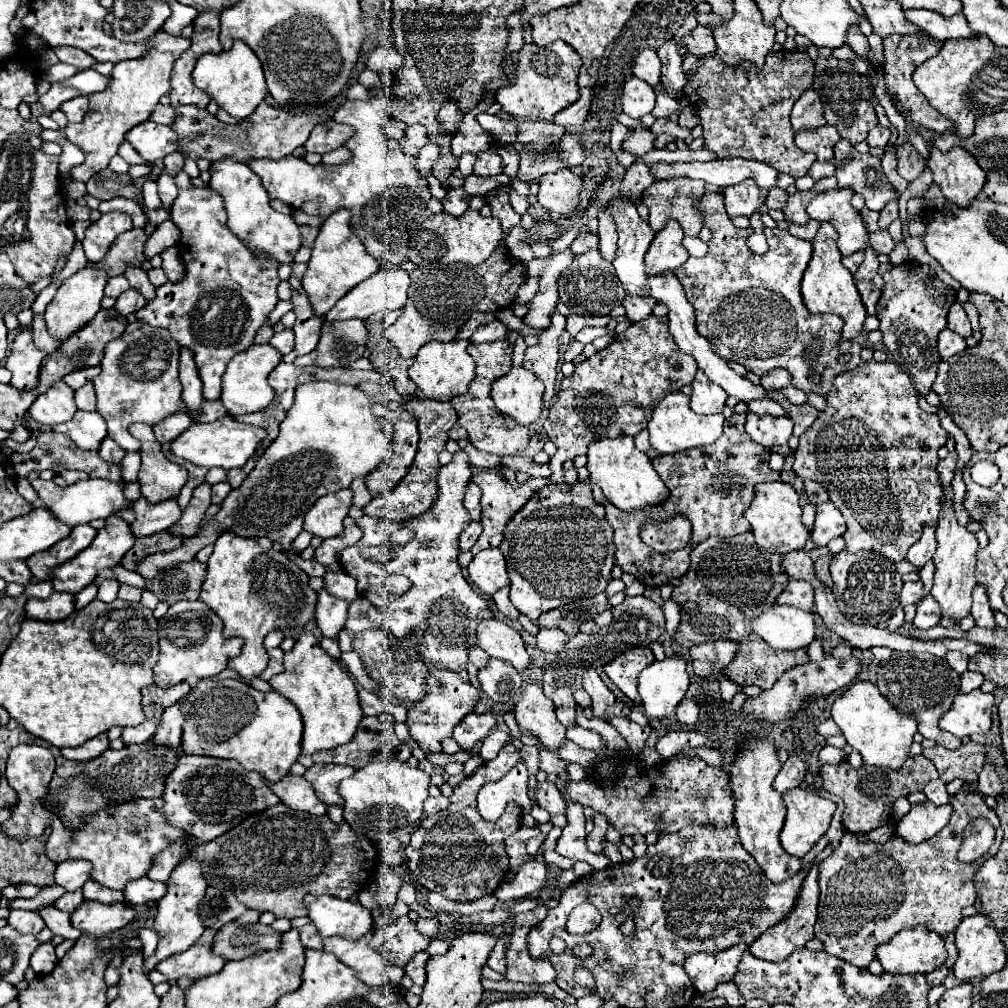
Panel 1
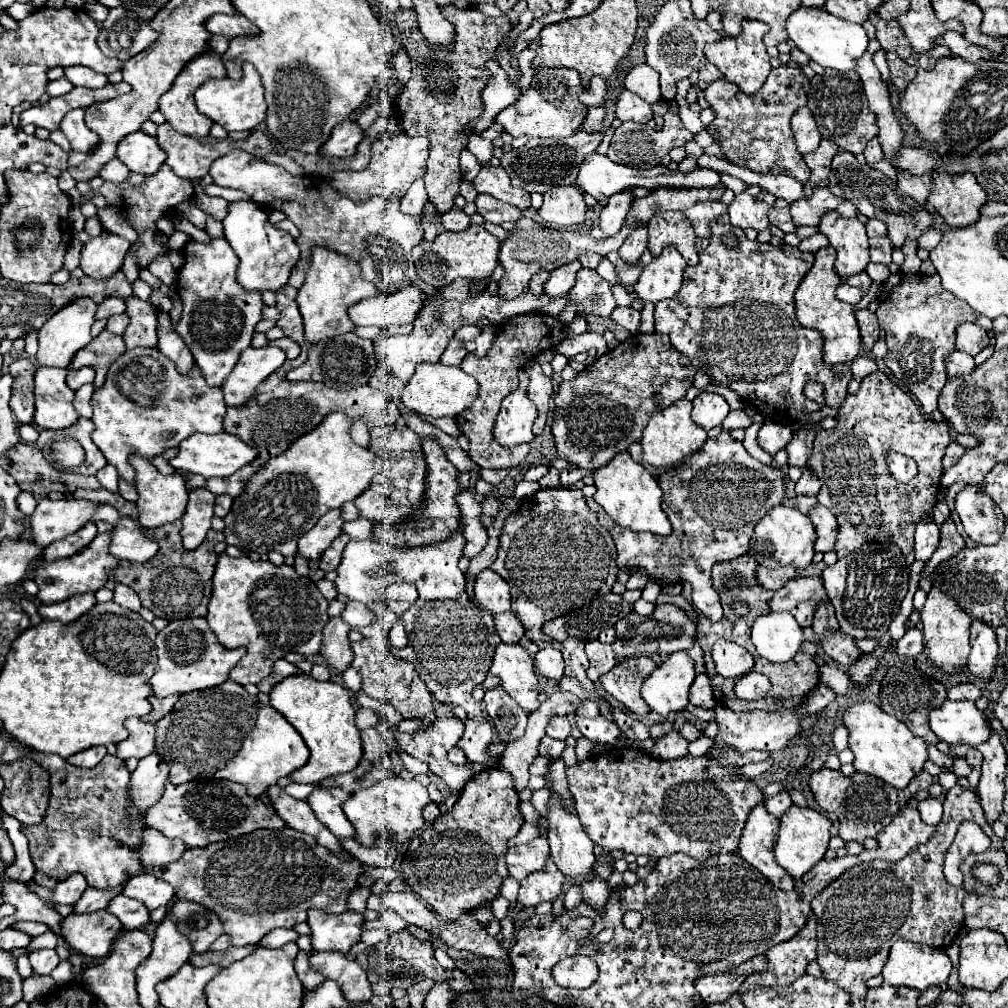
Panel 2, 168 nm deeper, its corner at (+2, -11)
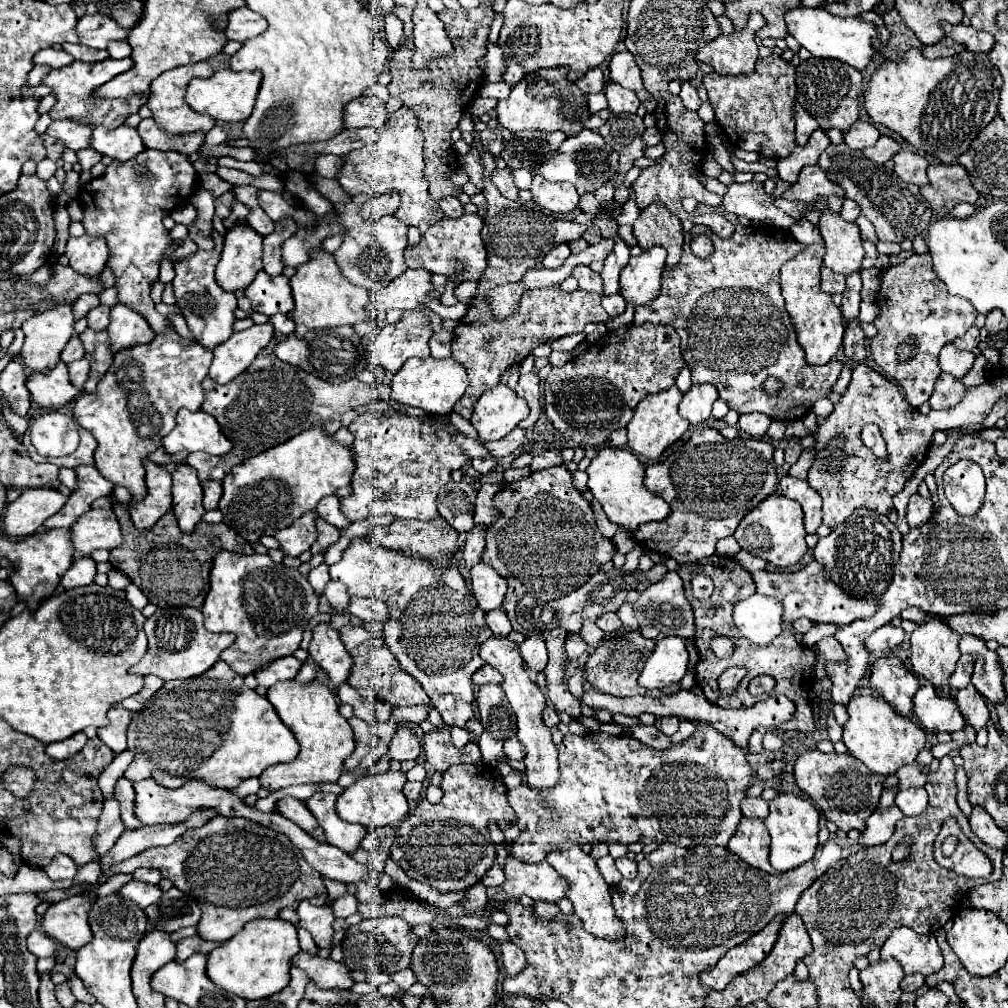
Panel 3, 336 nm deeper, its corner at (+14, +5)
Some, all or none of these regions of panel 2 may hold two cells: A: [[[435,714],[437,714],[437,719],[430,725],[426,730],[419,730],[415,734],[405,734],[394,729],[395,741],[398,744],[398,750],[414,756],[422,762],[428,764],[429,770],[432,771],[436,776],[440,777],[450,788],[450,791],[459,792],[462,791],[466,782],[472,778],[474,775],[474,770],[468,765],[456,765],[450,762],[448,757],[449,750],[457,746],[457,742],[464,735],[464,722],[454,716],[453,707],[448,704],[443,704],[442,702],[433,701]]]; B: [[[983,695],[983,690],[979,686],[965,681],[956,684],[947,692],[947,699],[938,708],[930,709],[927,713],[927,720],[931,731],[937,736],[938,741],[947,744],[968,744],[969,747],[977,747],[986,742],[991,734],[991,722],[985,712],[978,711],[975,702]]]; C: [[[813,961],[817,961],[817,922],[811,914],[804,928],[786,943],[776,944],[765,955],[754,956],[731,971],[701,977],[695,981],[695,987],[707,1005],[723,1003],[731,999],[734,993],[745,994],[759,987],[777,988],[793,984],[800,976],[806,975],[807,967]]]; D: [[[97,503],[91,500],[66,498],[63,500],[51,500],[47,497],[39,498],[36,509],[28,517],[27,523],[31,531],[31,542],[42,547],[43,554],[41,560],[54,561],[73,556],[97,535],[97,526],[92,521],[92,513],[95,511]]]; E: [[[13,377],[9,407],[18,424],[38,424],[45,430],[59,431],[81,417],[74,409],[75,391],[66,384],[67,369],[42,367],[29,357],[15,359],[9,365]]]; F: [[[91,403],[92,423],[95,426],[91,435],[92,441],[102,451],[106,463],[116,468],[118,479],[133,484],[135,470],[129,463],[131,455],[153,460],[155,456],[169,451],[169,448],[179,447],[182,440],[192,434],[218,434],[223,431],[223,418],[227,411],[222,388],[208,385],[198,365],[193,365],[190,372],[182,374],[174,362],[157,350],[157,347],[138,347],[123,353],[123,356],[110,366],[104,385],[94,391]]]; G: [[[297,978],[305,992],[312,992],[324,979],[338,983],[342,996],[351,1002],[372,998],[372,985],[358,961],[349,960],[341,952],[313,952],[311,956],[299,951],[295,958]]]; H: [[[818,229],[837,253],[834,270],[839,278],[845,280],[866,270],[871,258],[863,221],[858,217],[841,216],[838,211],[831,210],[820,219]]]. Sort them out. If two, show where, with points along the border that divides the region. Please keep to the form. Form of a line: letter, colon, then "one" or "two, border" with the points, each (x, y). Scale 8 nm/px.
A: one
B: two, border (947, 699), (971, 700), (974, 702)
C: two, border (765, 954), (768, 966), (761, 972), (752, 973), (741, 984), (740, 993)
D: two, border (91, 521), (89, 520), (84, 523), (76, 531), (56, 539), (43, 549)
E: two, border (37, 365), (32, 388), (34, 401), (33, 421)
F: one
G: two, border (309, 956), (309, 965), (323, 979)
H: one

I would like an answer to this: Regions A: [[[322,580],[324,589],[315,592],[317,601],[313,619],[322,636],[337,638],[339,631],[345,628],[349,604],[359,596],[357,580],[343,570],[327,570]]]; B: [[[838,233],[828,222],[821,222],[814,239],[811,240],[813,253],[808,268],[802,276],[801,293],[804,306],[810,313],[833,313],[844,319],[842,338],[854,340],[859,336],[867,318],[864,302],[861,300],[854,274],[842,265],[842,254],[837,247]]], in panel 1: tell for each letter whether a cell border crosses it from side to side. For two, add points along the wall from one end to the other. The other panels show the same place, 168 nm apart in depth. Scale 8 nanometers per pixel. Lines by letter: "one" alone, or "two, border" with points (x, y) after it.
A: two, border (324, 588), (337, 596), (349, 603)
B: one

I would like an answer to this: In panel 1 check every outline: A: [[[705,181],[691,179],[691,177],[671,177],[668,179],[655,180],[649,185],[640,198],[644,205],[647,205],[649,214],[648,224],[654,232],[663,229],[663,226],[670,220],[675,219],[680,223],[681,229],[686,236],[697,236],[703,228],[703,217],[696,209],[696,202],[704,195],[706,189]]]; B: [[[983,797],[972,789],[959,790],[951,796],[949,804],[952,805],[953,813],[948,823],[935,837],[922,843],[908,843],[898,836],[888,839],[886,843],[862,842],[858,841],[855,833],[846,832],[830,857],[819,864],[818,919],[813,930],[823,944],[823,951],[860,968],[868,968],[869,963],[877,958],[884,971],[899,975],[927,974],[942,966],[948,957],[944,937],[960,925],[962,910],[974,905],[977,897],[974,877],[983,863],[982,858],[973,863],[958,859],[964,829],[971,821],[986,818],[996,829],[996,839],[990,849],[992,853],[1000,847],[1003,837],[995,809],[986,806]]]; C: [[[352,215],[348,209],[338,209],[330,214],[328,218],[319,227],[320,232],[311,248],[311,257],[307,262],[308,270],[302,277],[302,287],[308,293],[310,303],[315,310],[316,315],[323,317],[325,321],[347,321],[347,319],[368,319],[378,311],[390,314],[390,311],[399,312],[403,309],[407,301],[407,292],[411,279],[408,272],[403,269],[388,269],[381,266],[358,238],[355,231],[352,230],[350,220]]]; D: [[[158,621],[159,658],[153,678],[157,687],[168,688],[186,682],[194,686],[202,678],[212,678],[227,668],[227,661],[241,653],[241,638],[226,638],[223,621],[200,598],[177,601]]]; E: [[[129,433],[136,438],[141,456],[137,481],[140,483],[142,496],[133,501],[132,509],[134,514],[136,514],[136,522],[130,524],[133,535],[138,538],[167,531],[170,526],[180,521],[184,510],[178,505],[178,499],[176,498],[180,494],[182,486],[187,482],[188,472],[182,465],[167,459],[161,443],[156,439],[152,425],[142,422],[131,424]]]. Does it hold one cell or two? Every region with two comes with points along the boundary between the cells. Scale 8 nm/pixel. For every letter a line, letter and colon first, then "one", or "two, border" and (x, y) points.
A: one
B: two, border (943, 938), (923, 923), (904, 927), (875, 947), (876, 957)
C: two, border (381, 267), (348, 290), (323, 317)
D: one
E: two, border (142, 496), (153, 503), (172, 496), (176, 497)

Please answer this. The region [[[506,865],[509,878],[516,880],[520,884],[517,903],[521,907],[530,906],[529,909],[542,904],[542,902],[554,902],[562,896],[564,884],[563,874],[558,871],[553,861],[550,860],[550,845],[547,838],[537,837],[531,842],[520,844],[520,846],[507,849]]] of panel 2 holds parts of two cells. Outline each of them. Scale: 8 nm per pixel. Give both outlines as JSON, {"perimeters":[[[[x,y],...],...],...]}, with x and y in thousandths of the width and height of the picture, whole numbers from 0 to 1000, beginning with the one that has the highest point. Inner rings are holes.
{"perimeters":[[[[533,830],[527,835],[503,842],[502,858],[505,871],[517,875],[528,866],[538,864],[546,853],[543,831]]],[[[545,853],[540,863],[524,868],[515,877],[514,899],[517,900],[517,897],[520,897],[528,902],[538,895],[548,896],[558,889],[560,872],[549,854]]]]}

